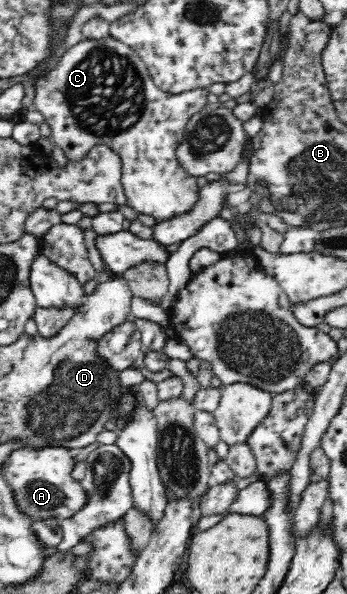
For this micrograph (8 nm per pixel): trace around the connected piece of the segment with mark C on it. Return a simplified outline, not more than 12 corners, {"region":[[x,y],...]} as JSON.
{"region":[[109,33],[71,46],[33,109],[71,164],[98,147],[126,205],[195,202],[178,151],[203,88],[161,91]]}

